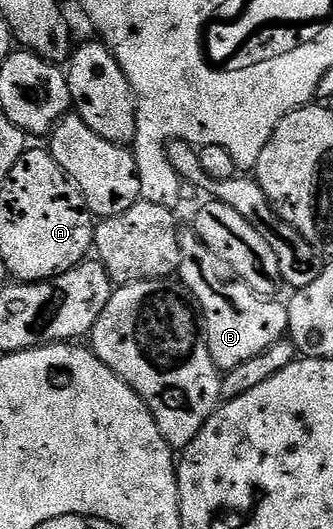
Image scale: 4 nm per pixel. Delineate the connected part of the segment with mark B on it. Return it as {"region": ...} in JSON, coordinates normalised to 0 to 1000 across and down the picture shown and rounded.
{"region":[[[550,437],[535,456],[541,495],[532,520],[601,584],[625,669],[637,669],[637,684],[655,694],[658,705],[673,707],[721,692],[721,684],[745,684],[745,677],[769,677],[769,669],[793,669],[805,654],[868,629],[865,586],[844,565],[769,556],[757,541],[685,518],[655,484],[613,465],[592,439]]]}

